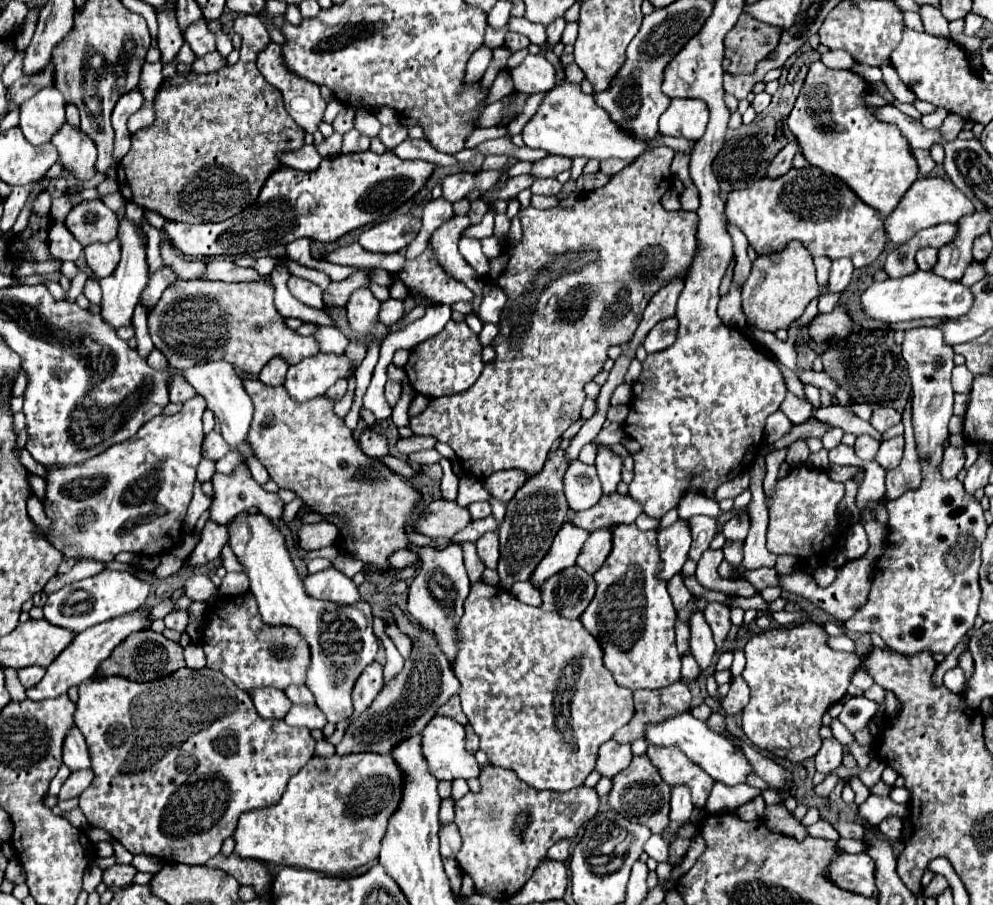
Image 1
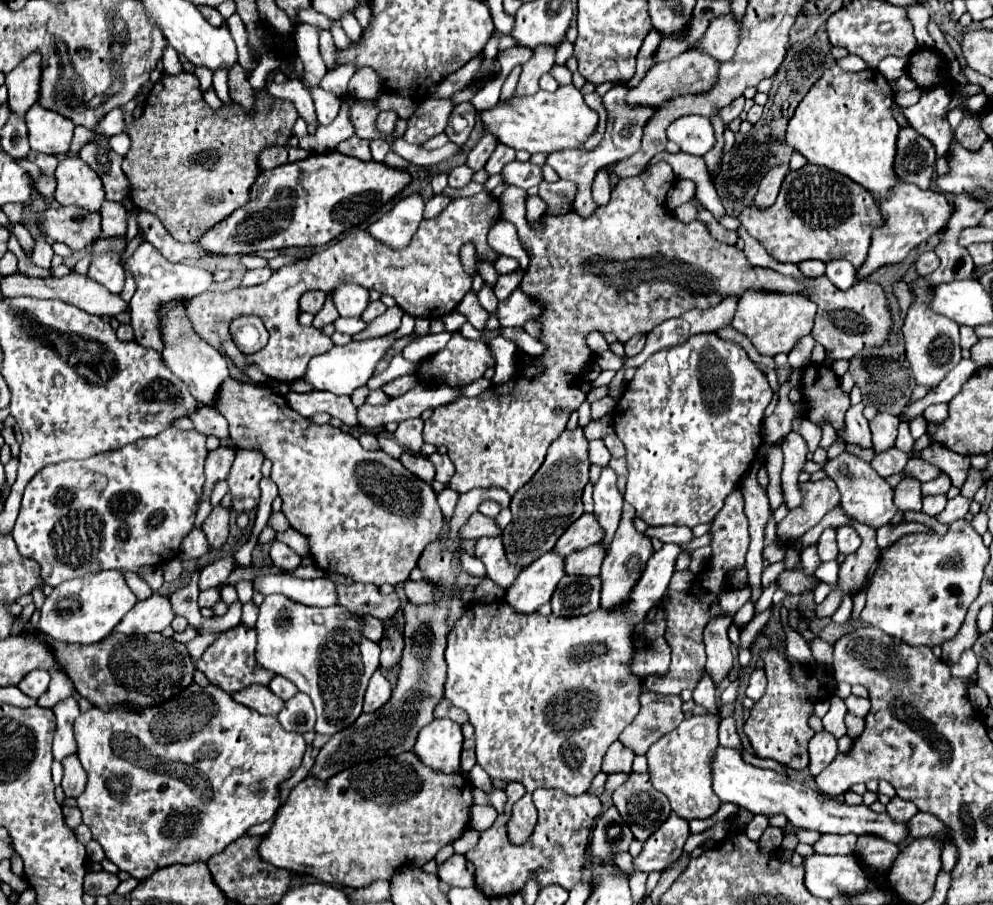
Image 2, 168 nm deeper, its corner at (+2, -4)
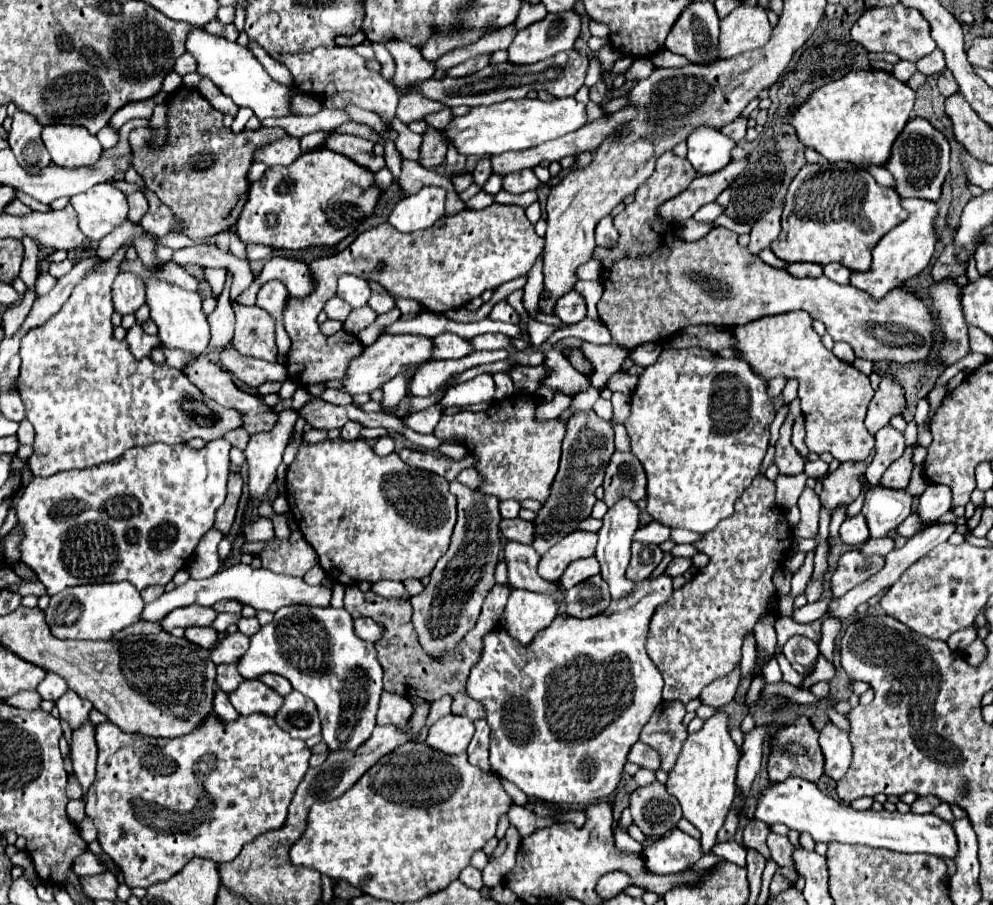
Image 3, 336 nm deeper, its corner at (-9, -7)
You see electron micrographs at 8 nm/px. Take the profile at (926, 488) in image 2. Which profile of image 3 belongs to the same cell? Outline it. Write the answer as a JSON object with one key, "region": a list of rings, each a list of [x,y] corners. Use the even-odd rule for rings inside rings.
{"region":[[[929,483],[919,499],[919,509],[917,509],[923,529],[935,525],[939,521],[939,517],[943,513],[947,513],[949,509],[951,509],[951,489]]]}

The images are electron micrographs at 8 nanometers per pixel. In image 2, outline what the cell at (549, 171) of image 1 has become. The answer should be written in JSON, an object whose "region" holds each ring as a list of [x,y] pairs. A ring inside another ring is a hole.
{"region":[[[518,160],[506,164],[504,170],[502,170],[502,176],[504,176],[506,184],[518,186],[518,188],[524,188],[524,190],[538,186],[544,180],[540,166],[534,166],[530,162],[518,162]]]}

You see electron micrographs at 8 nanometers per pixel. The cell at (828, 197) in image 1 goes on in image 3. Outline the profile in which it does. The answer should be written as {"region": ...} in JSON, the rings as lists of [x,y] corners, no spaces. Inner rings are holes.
{"region":[[[847,161],[805,163],[789,185],[781,219],[783,231],[771,249],[779,259],[789,263],[809,261],[827,265],[837,261],[851,271],[867,271],[873,247],[907,217],[909,213],[901,207],[895,189],[879,185],[863,167]]]}

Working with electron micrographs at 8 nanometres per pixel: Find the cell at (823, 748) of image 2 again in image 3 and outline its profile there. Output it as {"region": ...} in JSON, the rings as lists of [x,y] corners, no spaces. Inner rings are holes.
{"region":[[[827,723],[819,733],[819,745],[825,757],[825,775],[835,781],[841,779],[847,773],[853,757],[853,745],[849,741],[849,735],[833,723]]]}

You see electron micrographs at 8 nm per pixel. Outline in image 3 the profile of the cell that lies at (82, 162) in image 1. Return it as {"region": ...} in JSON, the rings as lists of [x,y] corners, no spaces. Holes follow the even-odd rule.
{"region":[[[101,183],[71,197],[79,215],[79,229],[89,241],[103,239],[127,219],[127,199],[113,183]]]}

